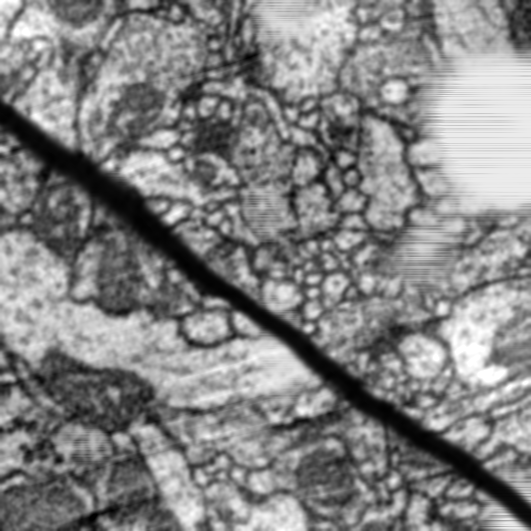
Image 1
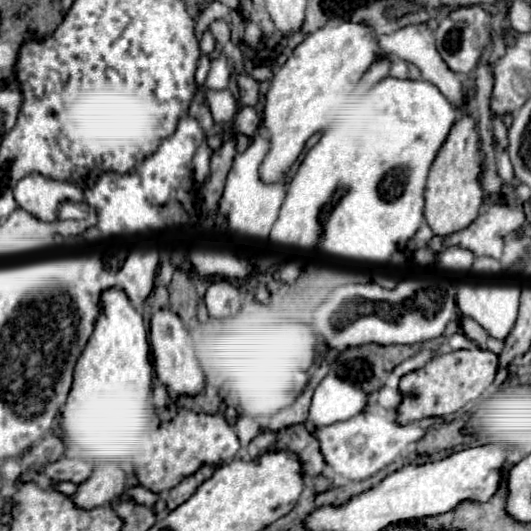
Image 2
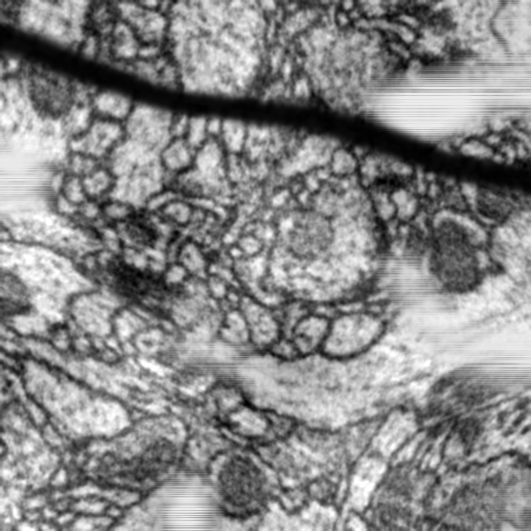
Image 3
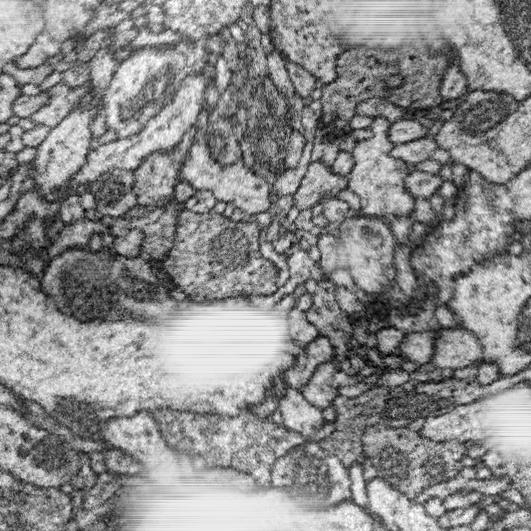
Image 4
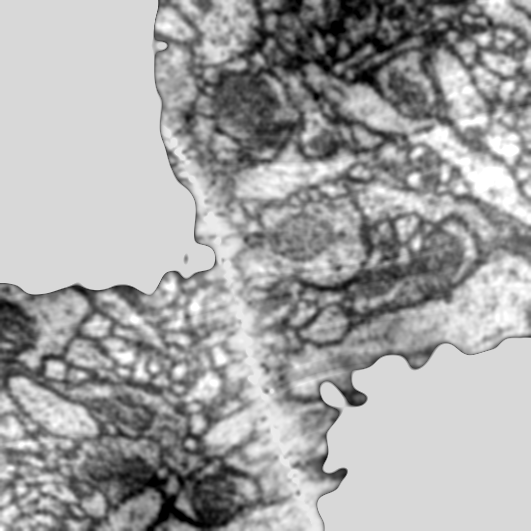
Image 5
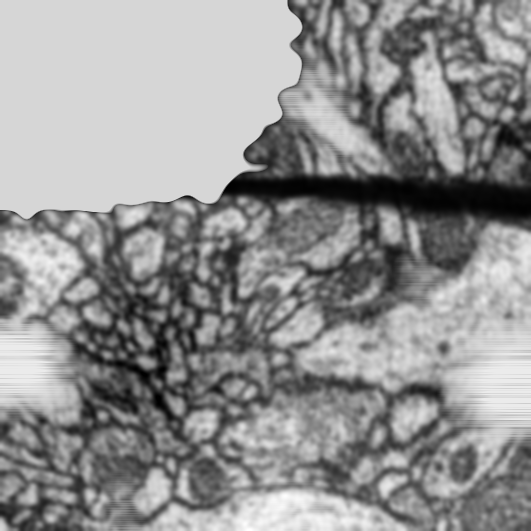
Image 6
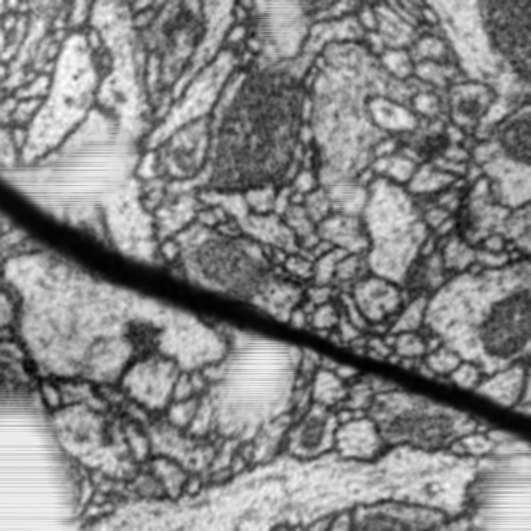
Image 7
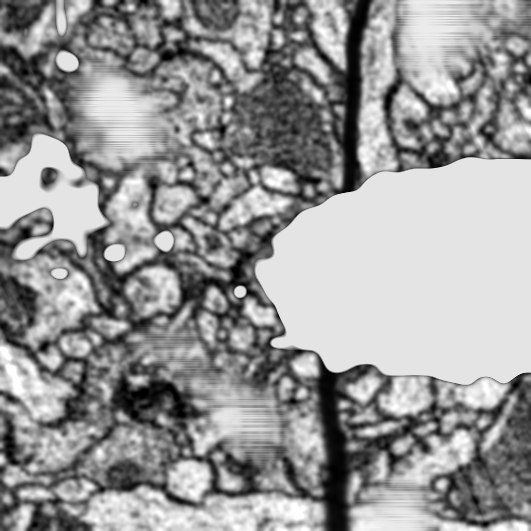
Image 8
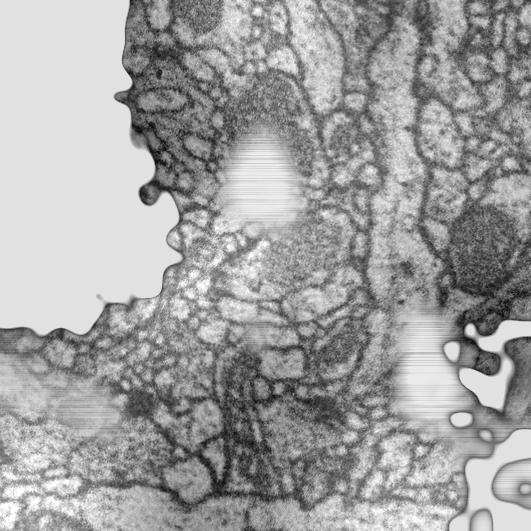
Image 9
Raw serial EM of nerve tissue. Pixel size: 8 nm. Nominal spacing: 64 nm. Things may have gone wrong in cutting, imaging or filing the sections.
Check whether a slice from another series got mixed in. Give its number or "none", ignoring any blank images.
2

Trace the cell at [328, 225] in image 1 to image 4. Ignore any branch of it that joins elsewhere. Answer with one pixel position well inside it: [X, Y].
[316, 183]

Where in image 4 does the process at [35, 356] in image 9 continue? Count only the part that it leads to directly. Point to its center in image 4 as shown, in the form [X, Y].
[488, 372]

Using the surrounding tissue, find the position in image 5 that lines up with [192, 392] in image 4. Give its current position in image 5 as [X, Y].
[343, 379]

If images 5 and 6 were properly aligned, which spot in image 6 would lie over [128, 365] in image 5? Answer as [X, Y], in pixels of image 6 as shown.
[109, 337]

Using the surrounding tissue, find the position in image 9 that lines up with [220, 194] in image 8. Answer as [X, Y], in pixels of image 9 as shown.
[217, 202]

